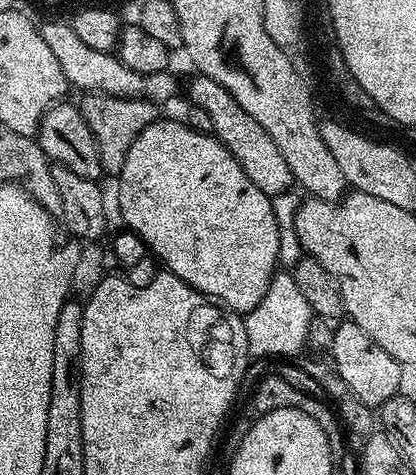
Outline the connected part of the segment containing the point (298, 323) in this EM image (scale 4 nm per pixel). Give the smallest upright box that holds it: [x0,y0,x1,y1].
[243,270,313,358]

